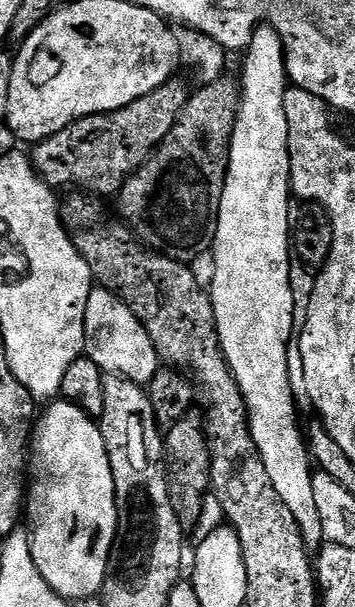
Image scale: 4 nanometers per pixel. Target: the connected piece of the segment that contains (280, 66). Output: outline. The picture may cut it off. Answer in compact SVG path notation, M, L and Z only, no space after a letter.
M265 27L258 29L250 37L250 46L246 49L246 58L242 61L242 77L240 76L240 96L238 99L238 114L230 140L230 157L226 161L226 186L224 195L220 199L220 211L218 212L218 226L212 246L212 258L214 257L214 278L208 285L208 300L212 303L216 315L216 327L218 328L218 342L222 348L222 355L226 358L226 365L232 371L236 383L242 392L242 398L246 404L246 414L250 420L250 434L256 443L256 451L260 451L260 459L264 459L264 467L268 470L268 479L272 479L272 487L276 487L276 495L288 507L292 513L292 519L296 519L296 527L300 527L302 542L307 550L318 551L323 548L324 538L320 527L320 515L316 512L316 495L312 492L314 473L312 472L312 458L310 450L306 448L303 432L298 431L298 413L294 410L296 394L290 386L288 375L288 347L295 336L294 328L294 300L292 299L292 283L290 282L290 266L292 264L292 209L290 213L290 201L292 202L292 190L290 188L290 148L288 147L288 117L284 115L284 95L288 88L286 75L286 50L282 47L282 37L274 28Z

